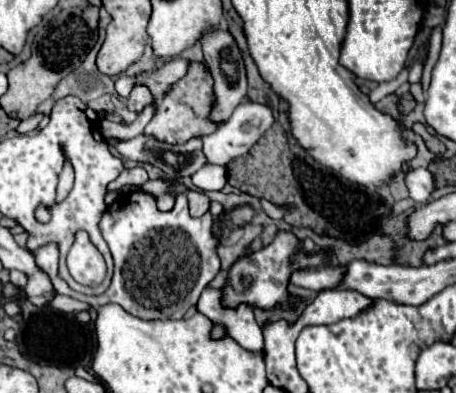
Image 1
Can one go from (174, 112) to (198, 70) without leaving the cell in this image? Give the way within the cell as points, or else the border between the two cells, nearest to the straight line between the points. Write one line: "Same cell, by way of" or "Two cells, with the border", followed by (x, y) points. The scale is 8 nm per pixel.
Same cell, by way of (184, 89)

